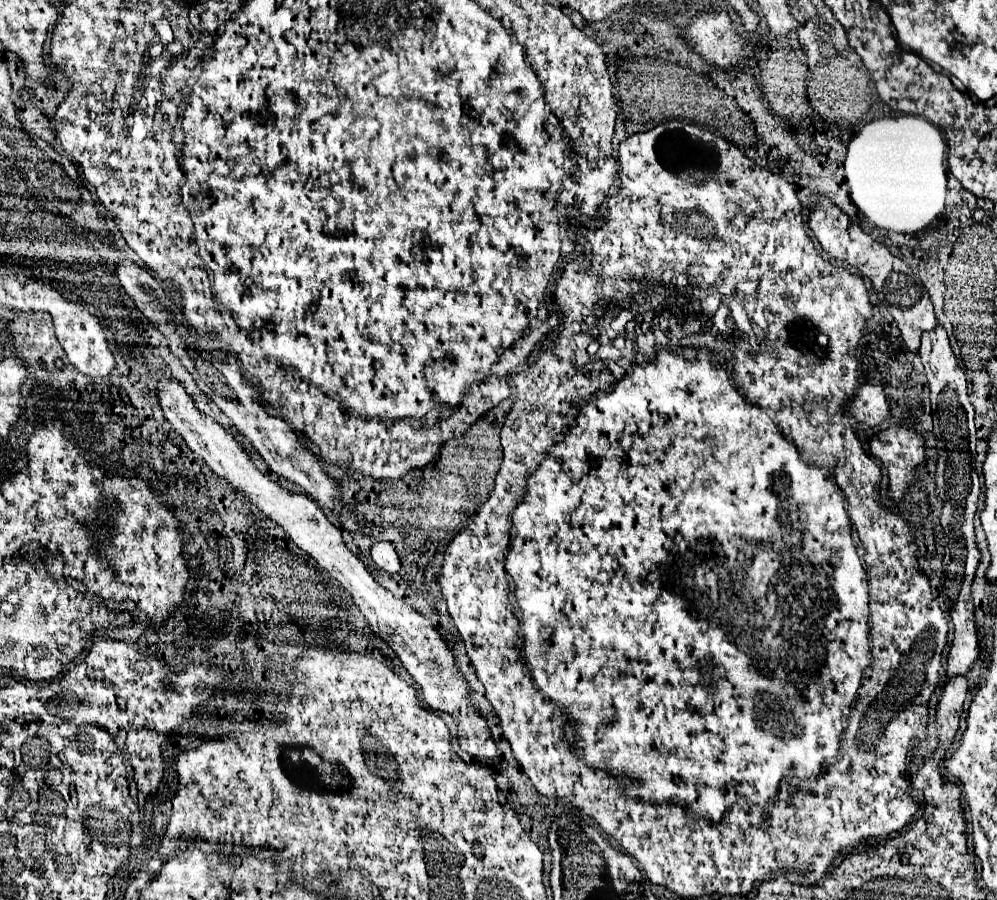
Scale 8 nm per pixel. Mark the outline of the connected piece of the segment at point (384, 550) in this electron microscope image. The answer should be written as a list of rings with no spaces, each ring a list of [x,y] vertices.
[[[377,542],[371,548],[371,558],[377,564],[379,570],[385,570],[389,574],[397,574],[401,570],[401,562],[399,556],[395,552],[395,548],[389,542]]]

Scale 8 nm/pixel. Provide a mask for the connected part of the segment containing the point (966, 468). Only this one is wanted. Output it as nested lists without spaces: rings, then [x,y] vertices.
[[[937,326],[931,332],[925,332],[921,338],[919,356],[925,366],[929,390],[931,390],[931,414],[933,414],[933,434],[937,440],[937,470],[935,470],[935,494],[941,504],[939,524],[945,532],[945,552],[943,552],[943,576],[941,576],[941,592],[947,604],[947,610],[955,624],[955,638],[949,650],[949,668],[951,674],[967,674],[973,662],[979,656],[977,644],[977,628],[973,618],[973,598],[971,598],[971,582],[975,578],[977,564],[981,560],[981,552],[975,544],[975,528],[973,518],[977,512],[977,500],[981,492],[979,474],[975,470],[975,444],[977,444],[977,428],[975,428],[975,410],[969,402],[967,380],[963,370],[957,364],[957,358],[951,350],[945,328]]]

